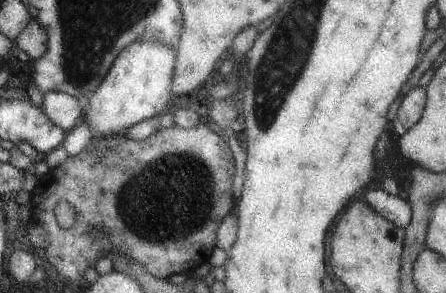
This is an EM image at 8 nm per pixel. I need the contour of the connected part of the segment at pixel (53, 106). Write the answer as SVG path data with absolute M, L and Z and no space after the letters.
M57 90L45 92L40 106L45 118L51 120L55 126L59 126L64 133L81 122L82 110L77 100L63 92Z

